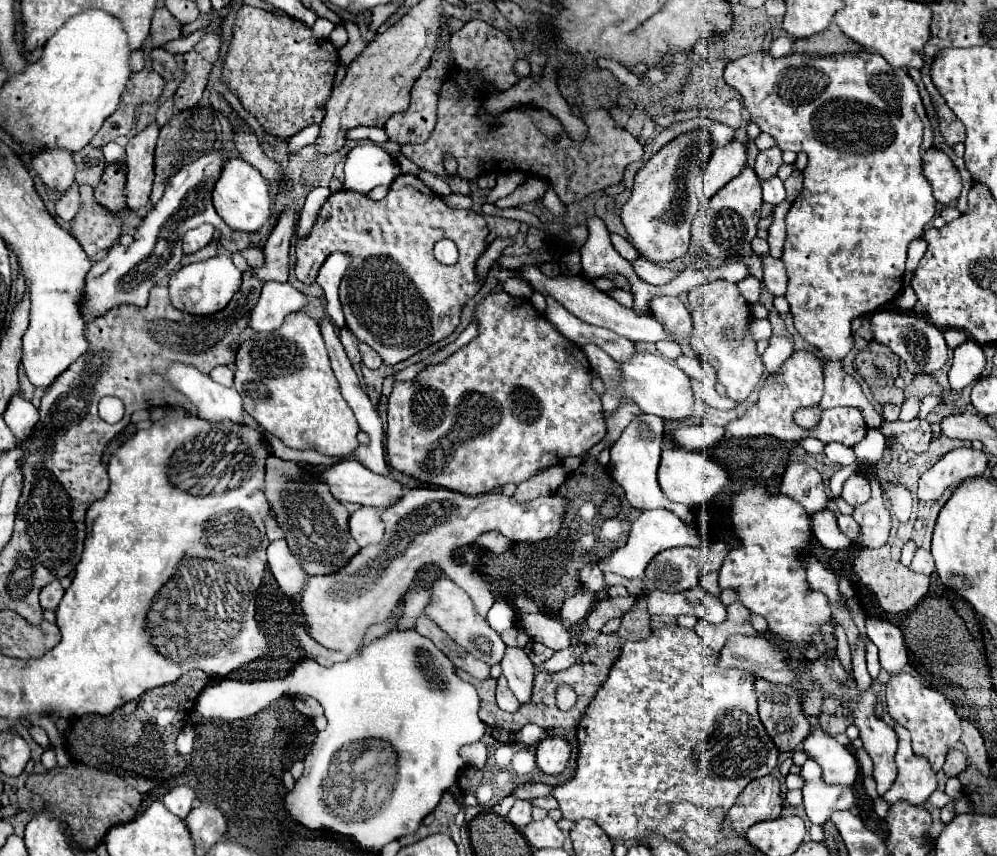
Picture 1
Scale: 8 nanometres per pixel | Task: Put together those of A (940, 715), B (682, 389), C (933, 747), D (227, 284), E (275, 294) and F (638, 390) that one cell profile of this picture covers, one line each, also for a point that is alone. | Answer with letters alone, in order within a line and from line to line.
A C
B F
D
E

